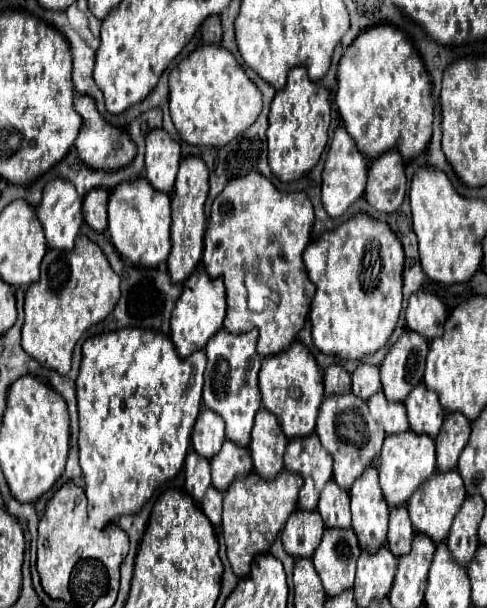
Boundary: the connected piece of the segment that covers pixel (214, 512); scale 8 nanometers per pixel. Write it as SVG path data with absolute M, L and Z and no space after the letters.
M209 488L209 492L205 494L201 508L205 512L205 516L211 520L213 526L217 526L221 522L221 508L223 508L223 494L217 488Z

